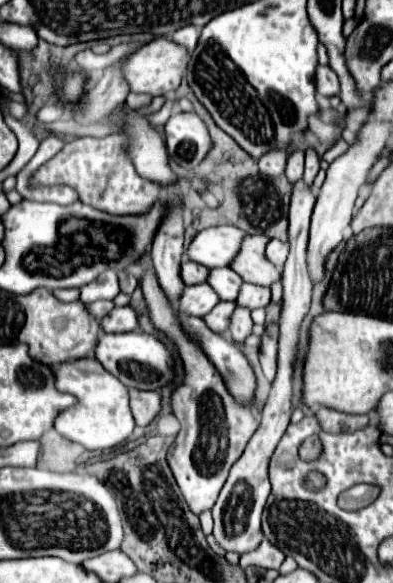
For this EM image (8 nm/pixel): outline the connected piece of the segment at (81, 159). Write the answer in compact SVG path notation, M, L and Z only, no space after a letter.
M119 133L101 137L101 139L97 139L97 137L73 139L59 151L59 155L49 159L43 167L39 167L39 171L35 171L35 175L31 177L31 185L33 187L37 187L37 185L69 185L69 187L73 187L79 193L79 199L85 205L91 205L91 207L95 207L99 211L105 211L105 213L111 213L111 215L145 213L145 211L149 211L151 203L155 203L159 197L165 195L165 187L161 183L143 179L135 171L135 165L131 163L131 159L127 155L127 143L129 143L127 135L119 135Z

